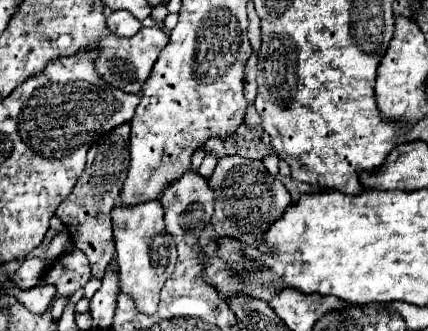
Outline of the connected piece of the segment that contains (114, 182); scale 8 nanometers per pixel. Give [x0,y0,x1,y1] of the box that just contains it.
[56,123,130,279]

